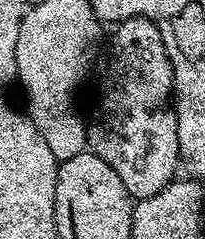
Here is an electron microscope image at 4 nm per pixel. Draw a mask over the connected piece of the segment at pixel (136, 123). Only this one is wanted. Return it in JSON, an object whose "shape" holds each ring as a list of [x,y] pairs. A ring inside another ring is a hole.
{"shape":[[[130,16],[112,27],[109,63],[97,86],[93,111],[87,114],[85,141],[99,160],[115,168],[134,200],[155,196],[178,177],[181,162],[177,111],[173,103],[173,69],[159,28],[149,18]]]}

